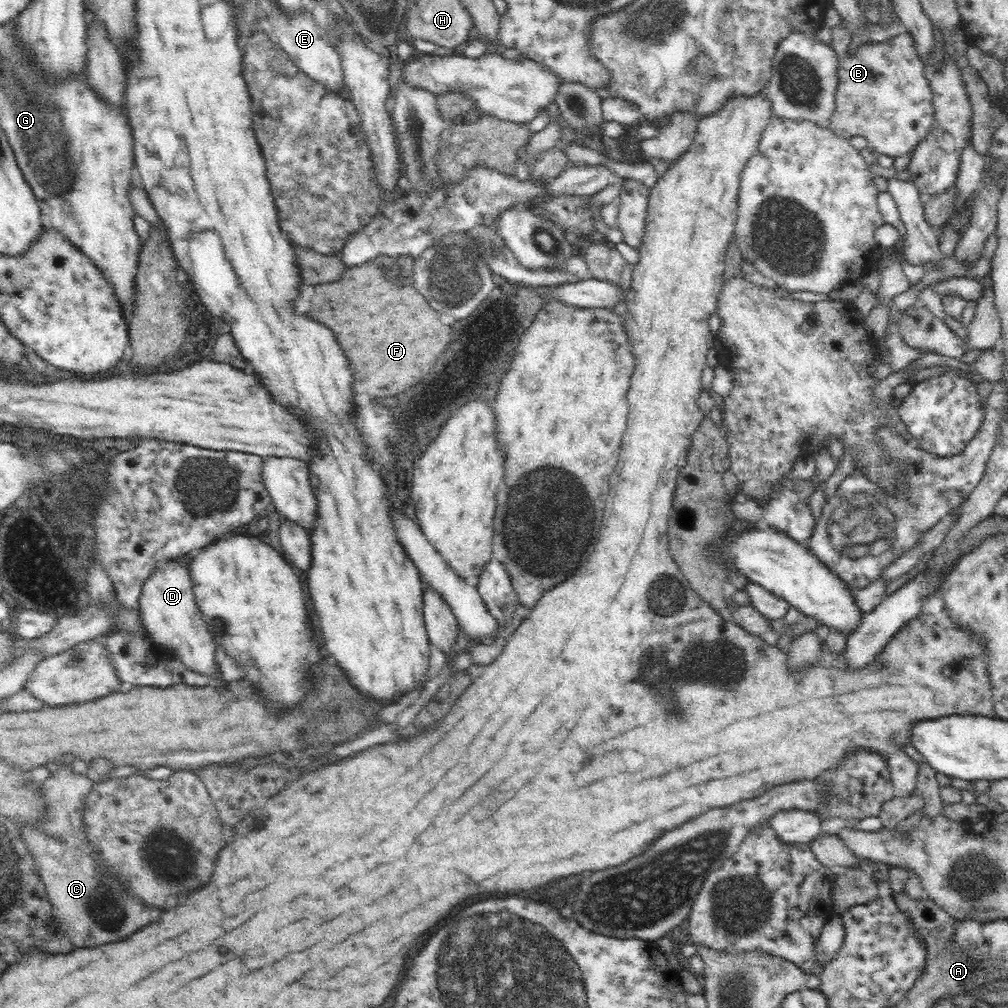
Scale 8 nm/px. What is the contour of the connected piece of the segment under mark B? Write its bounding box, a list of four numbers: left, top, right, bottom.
[828,24,932,158]

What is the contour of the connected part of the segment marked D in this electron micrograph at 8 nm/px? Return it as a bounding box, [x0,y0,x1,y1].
[138,559,214,672]

